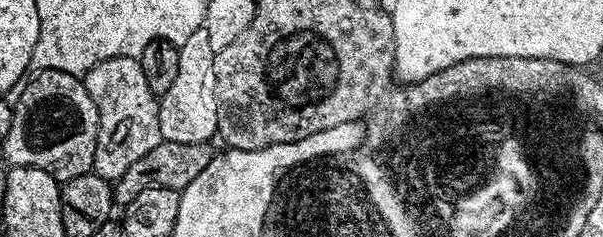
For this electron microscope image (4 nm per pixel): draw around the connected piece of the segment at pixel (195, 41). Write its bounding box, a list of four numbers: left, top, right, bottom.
[158,26,218,143]

